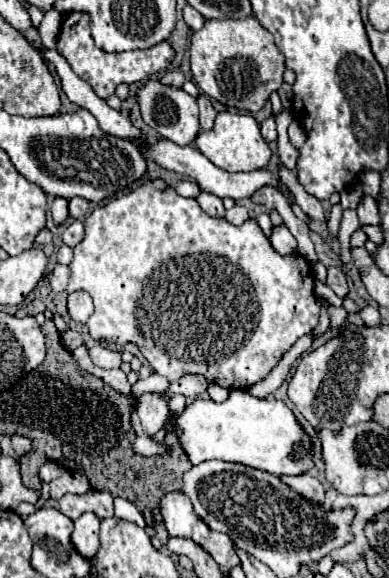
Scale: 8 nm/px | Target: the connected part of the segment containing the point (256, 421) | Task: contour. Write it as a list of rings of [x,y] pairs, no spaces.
[[[242,390],[230,392],[220,404],[210,398],[196,398],[182,410],[182,414],[170,412],[166,422],[172,424],[170,430],[178,436],[178,442],[192,464],[226,460],[278,476],[296,476],[312,468],[312,442],[308,434],[296,422],[292,410],[274,398],[256,398]]]

